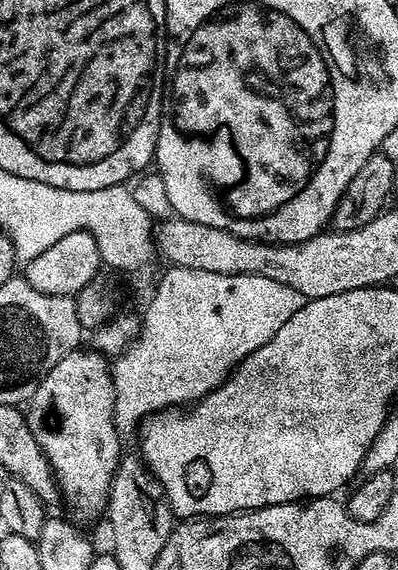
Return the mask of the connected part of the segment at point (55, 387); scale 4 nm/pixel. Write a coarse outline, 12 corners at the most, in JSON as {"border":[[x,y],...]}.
{"border":[[68,350],[25,417],[79,524],[121,457],[108,359]]}

